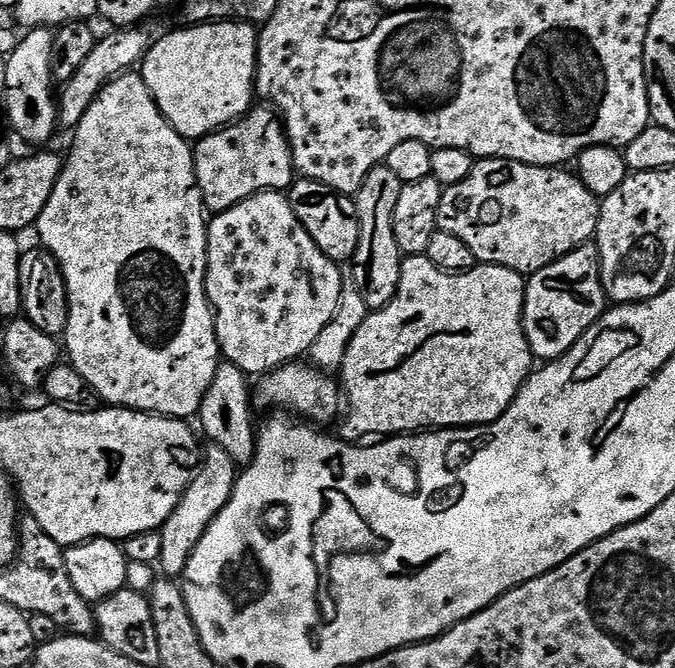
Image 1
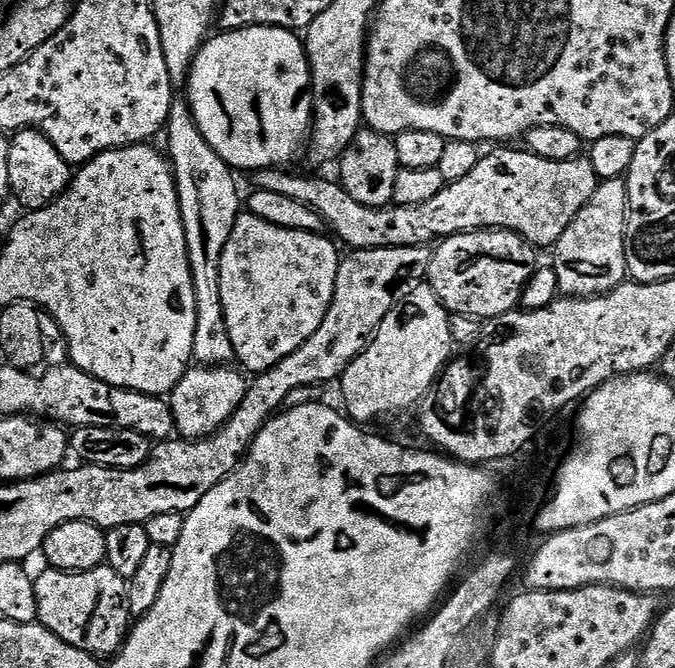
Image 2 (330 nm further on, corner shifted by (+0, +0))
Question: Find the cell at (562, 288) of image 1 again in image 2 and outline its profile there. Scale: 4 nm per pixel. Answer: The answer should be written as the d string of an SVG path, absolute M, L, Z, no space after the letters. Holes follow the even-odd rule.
M623 179L601 180L582 210L566 226L566 234L554 246L556 284L568 298L605 296L625 283L628 276L624 235L628 225L628 186Z

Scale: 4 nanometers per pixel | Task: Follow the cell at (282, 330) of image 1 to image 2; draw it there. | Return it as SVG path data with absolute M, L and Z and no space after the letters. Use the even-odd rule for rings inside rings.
M241 211L234 230L230 230L230 242L222 250L222 310L226 310L226 330L230 330L230 342L234 342L234 354L241 369L259 374L278 366L282 358L294 354L322 326L322 318L326 318L334 298L334 282L342 259L341 249L326 237L318 232L274 226L250 211Z

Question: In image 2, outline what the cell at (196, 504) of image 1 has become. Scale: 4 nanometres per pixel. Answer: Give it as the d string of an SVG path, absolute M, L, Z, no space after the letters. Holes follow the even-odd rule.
M192 366L188 373L174 386L170 394L172 405L172 423L175 431L186 440L202 440L206 436L213 436L223 424L238 410L242 398L246 394L249 381L244 380L245 373L232 366Z

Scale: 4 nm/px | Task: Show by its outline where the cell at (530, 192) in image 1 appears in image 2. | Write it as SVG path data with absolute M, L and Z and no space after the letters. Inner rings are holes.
M504 146L501 152L481 155L478 166L466 174L466 178L458 178L458 182L445 184L444 189L430 202L422 202L422 206L402 206L392 204L387 208L371 208L362 206L335 179L323 180L320 176L299 176L292 170L280 168L258 168L251 173L253 189L270 190L274 194L283 194L285 198L294 198L304 206L310 206L324 219L329 229L336 231L335 239L341 245L349 244L352 250L362 248L419 248L432 246L447 238L457 236L460 232L478 232L481 230L503 230L516 232L523 240L528 240L537 249L551 249L566 234L566 226L574 222L578 210L590 202L597 186L594 166L586 158L554 162L541 156L536 156L527 150L515 152L512 146Z

